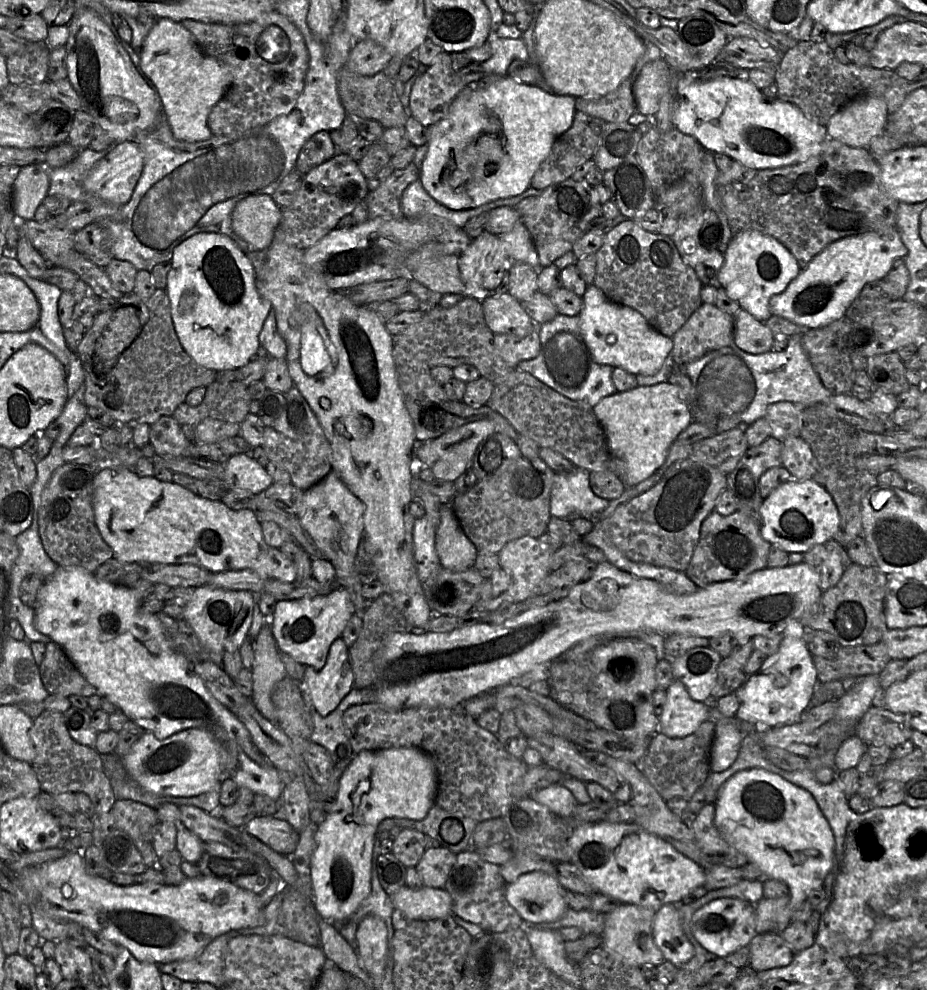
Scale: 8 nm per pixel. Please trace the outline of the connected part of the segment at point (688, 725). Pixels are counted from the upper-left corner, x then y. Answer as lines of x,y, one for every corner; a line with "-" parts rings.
674,679
659,715
658,732
670,738
686,737
710,719
710,711
710,702
693,700
684,684

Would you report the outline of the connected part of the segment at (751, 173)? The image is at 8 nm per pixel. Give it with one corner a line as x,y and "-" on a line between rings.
827,137
820,151
806,161
775,169
752,169
732,161
716,178
718,194
732,234
756,230
781,242
803,269
832,242
866,232
885,233
896,229
899,202
888,194
881,180
877,160
867,148
852,147

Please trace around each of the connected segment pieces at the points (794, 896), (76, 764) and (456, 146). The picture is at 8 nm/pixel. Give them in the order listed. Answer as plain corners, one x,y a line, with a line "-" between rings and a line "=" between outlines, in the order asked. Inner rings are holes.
763,768
742,770
732,775
720,788
715,808
715,825
722,837
770,878
787,884
790,890
788,897
763,897
755,904
757,934
781,933
791,923
795,910
810,892
823,887
834,867
835,837
829,822
809,791
=
44,710
33,719
29,734
36,750
36,757
31,766
37,775
42,792
51,795
65,792
84,793
90,798
96,817
111,811
117,799
103,771
100,754
95,748
82,745
70,736
64,724
63,713
=
507,75
487,76
478,81
477,84
463,89
449,105
446,116
434,125
429,126
428,151
422,163
419,179
426,192
434,200
449,209
457,211
479,207
498,199
520,195
531,186
533,175
541,163
548,157
555,140
572,126
576,111
575,98
572,96
550,93
537,86
521,83

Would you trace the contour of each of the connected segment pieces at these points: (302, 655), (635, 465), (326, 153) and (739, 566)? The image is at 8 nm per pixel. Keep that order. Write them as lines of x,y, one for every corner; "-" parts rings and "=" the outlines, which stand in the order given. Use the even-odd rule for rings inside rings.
338,587
324,595
277,601
270,626
279,652
287,654
304,666
321,670
332,643
342,636
354,613
351,593
346,588
=
668,381
650,386
638,385
629,391
616,392
602,398
593,410
604,430
610,454
624,463
623,481
627,487
633,487
644,481
662,466
671,445
692,421
689,405
685,399
681,398
678,386
=
317,132
302,146
294,170
301,174
307,174
313,168
332,158
336,153
337,147
331,140
330,132
=
712,511
702,522
700,536
686,575
698,588
712,583
741,580
767,567
771,543
760,532
759,522
741,511
723,516

